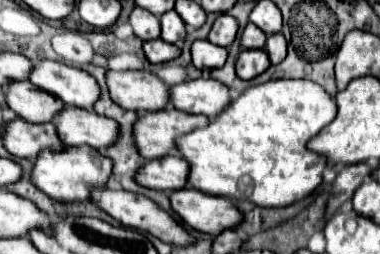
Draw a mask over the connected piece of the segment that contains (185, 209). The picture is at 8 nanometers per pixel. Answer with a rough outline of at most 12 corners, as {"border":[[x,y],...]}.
{"border":[[190,187],[170,205],[186,225],[220,233],[240,219],[230,199]]}

